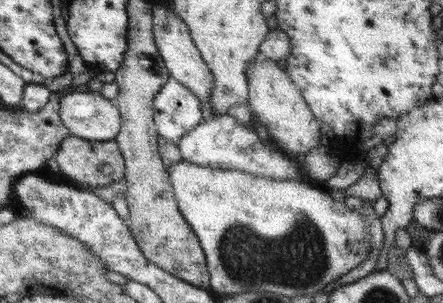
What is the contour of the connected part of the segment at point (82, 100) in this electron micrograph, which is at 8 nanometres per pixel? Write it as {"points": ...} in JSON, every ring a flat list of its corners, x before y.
{"points":[[66,92,60,99,60,121,71,135,89,141,111,141,121,127,120,112,95,92]]}

